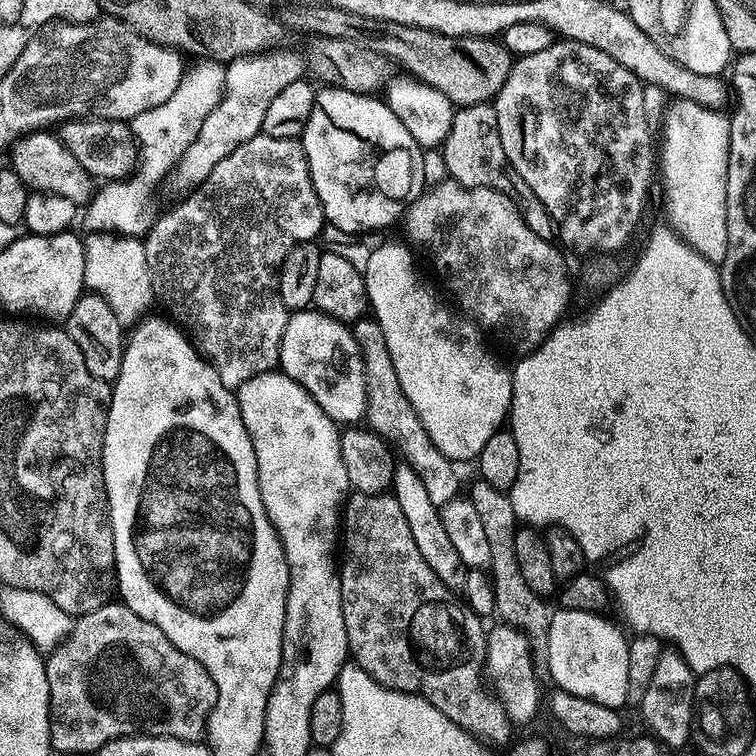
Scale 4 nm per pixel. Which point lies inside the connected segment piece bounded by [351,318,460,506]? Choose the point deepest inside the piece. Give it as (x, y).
(389, 413)

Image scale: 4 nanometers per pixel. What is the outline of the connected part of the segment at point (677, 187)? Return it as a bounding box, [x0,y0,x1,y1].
[658,101,730,266]

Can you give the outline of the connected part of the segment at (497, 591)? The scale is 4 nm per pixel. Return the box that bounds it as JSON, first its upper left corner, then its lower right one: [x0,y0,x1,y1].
[470,478,552,666]

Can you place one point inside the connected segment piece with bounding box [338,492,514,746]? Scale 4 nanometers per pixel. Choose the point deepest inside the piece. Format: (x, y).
(410, 632)

